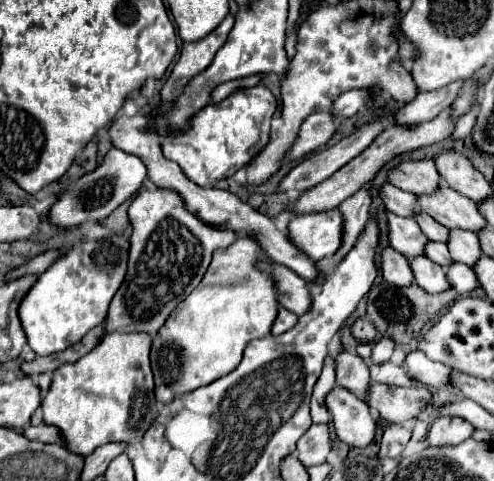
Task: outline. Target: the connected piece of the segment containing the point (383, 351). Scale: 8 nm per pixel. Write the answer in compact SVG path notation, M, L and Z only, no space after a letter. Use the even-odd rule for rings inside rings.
M381 337L379 341L377 341L377 345L373 345L373 361L375 363L383 363L383 361L389 361L389 357L391 357L391 353L393 353L393 347L395 347L395 343L387 337Z

